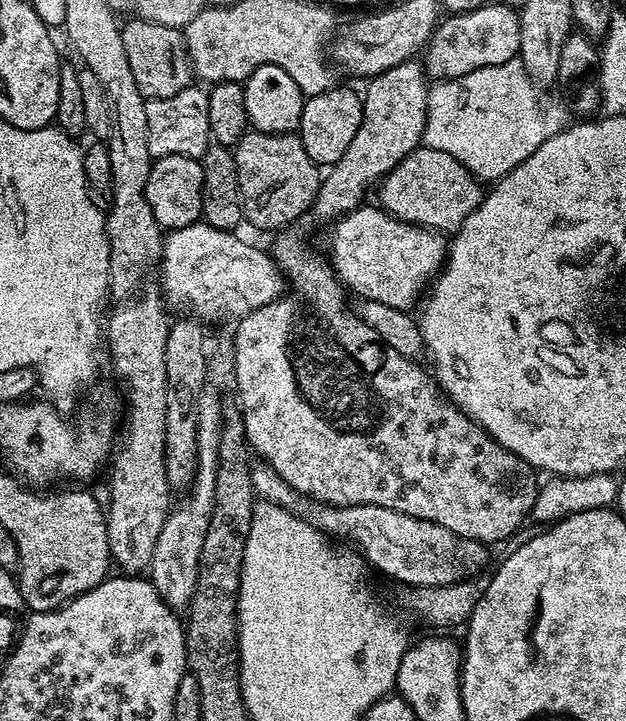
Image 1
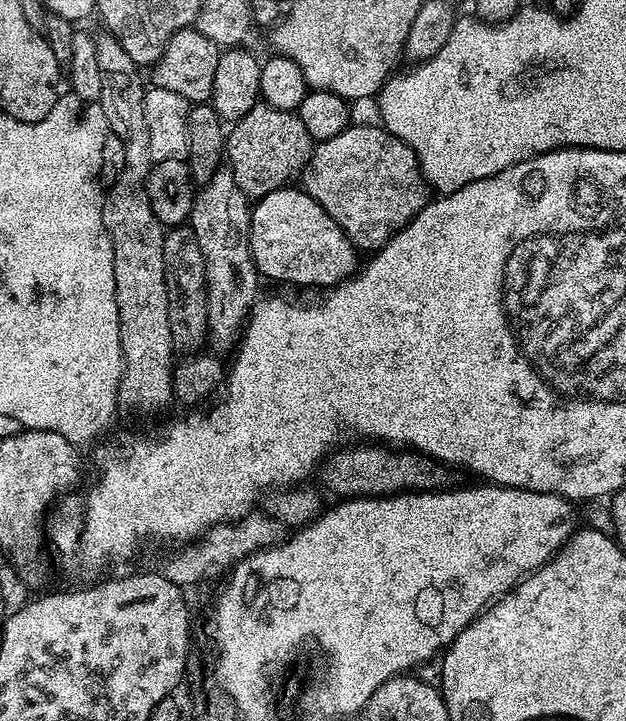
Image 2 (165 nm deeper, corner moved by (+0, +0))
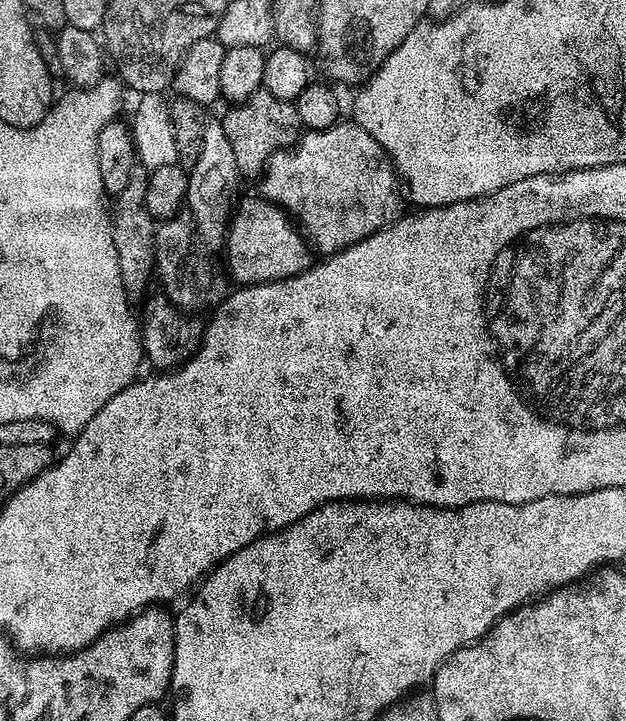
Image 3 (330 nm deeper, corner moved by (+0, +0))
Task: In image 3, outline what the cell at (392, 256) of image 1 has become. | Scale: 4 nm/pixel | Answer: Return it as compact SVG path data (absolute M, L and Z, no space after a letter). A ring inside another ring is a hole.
M248 196L245 200L243 197L237 203L226 229L228 272L240 286L285 280L305 272L314 260L301 229L293 223L288 213L277 204L256 196Z

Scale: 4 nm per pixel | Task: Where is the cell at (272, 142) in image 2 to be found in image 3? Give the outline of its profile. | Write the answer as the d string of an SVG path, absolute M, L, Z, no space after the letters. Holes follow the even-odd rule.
M267 90L256 92L249 100L233 103L229 108L232 109L222 116L222 123L226 138L230 138L230 146L234 149L234 162L238 162L241 177L259 177L268 167L268 159L278 150L297 143L302 135L295 103L276 98Z

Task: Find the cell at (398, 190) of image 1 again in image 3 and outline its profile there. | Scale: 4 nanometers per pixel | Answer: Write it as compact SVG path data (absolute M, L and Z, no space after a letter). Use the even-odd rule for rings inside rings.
M341 122L317 132L305 131L297 143L278 150L268 159L268 167L264 169L260 182L259 191L263 199L277 204L293 221L298 222L307 243L317 253L320 251L319 255L324 258L362 242L387 224L396 223L402 215L402 184L396 165L384 153L384 147L361 124L355 122Z

